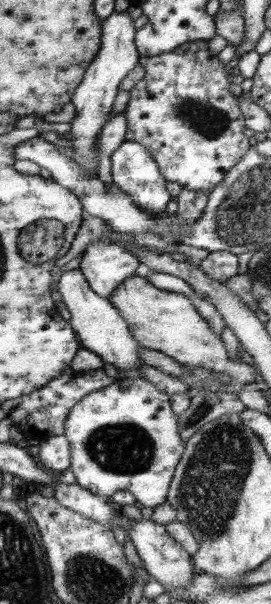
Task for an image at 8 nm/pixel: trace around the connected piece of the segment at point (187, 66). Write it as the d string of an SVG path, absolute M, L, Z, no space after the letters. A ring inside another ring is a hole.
M194 40L158 56L142 56L145 75L130 90L130 100L124 117L128 123L125 137L146 146L167 182L177 182L183 188L210 192L220 184L242 155L250 151L250 140L244 136L244 116L239 98L230 94L230 82L220 58L210 54L208 40Z

